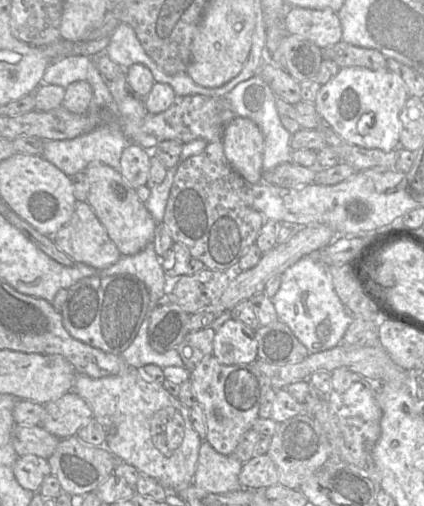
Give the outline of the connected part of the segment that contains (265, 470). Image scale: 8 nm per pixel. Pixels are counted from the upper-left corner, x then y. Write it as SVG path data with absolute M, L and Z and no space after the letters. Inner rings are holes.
M267 454L253 457L243 464L239 483L247 490L263 490L279 484L277 466Z

